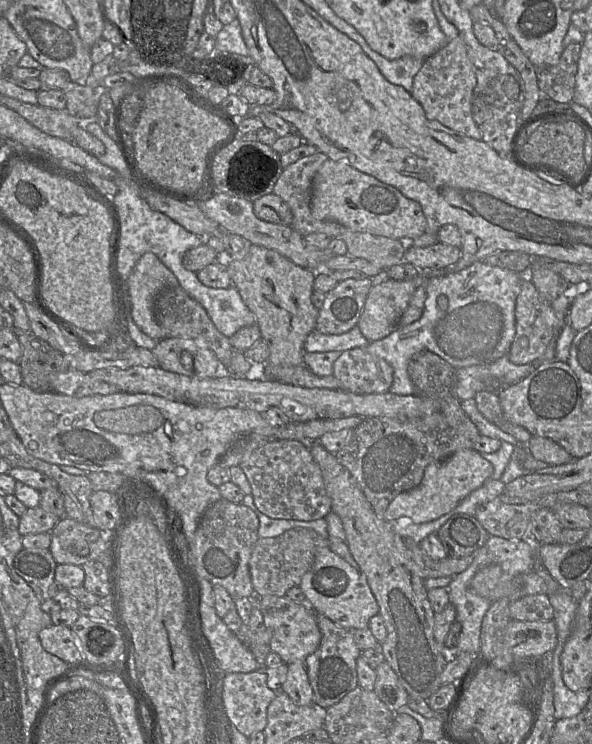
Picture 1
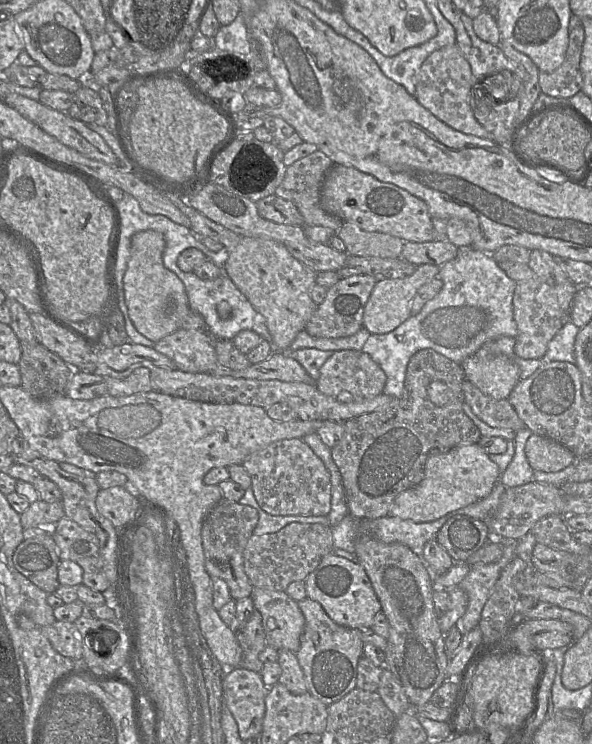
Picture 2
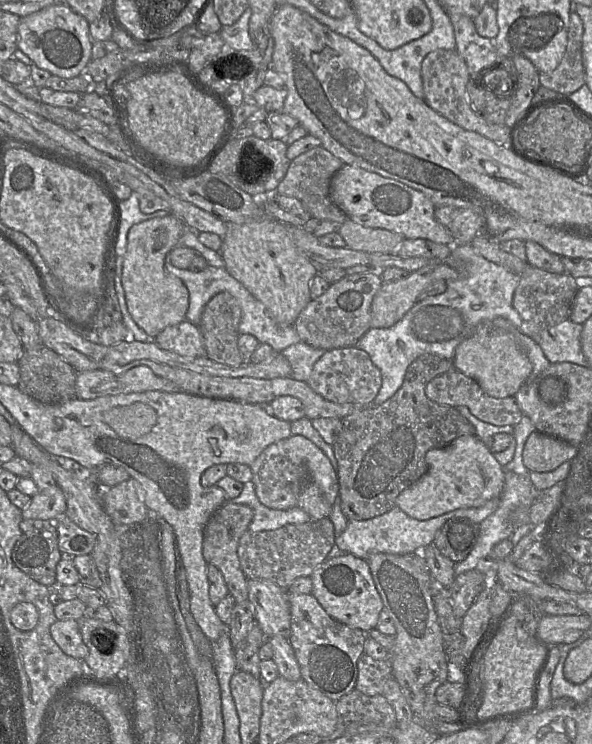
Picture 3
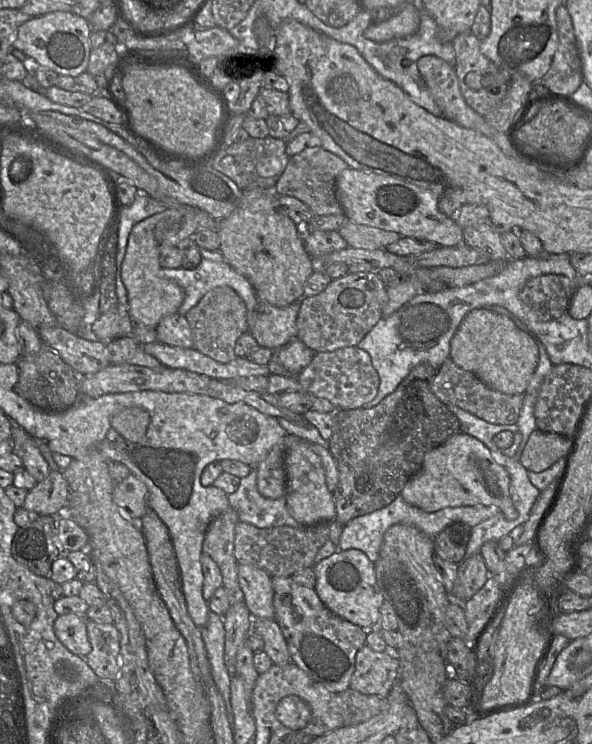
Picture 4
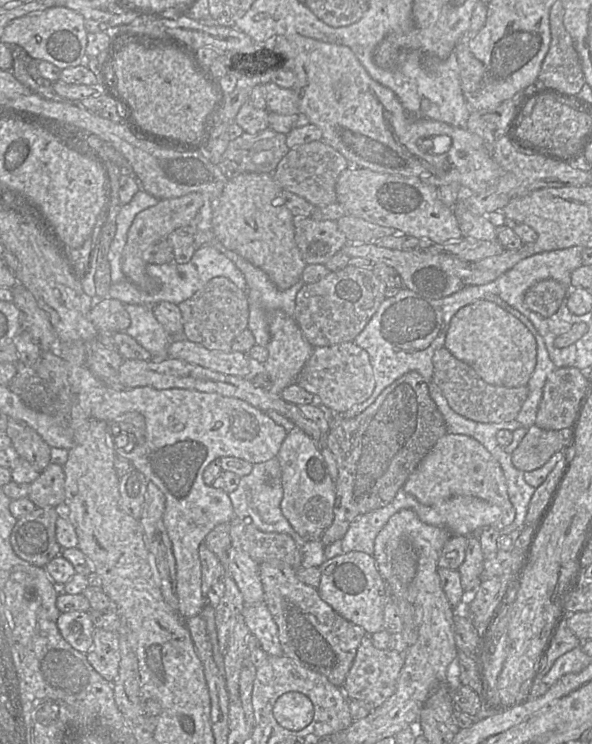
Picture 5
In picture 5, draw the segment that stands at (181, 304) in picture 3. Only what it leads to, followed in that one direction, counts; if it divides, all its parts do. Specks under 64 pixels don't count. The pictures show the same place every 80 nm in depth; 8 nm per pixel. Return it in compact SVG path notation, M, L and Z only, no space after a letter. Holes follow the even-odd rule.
M191 192L181 197L159 200L156 205L138 213L128 231L128 238L122 255L122 271L125 278L142 292L157 292L159 285L147 274L146 266L148 263L144 260L143 253L149 246L165 239L175 229L190 225L203 204L203 194Z

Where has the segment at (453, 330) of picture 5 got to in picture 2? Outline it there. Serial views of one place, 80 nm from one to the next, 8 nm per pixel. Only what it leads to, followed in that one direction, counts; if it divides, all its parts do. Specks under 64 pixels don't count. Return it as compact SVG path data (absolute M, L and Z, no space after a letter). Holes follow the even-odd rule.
M480 348L461 363L465 377L494 399L509 397L520 380L520 368L505 355L482 352Z

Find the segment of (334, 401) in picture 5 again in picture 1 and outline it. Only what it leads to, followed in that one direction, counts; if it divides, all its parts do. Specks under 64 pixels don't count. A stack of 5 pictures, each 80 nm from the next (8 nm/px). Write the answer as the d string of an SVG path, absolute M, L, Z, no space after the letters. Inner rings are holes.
M365 348L343 351L333 365L340 389L357 395L389 392L393 368L384 359L371 355Z

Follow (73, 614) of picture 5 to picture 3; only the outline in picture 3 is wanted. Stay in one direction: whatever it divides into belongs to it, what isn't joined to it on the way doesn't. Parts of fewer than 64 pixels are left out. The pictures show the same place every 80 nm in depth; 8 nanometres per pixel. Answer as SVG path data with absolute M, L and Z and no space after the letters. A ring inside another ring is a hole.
M58 620L51 626L51 634L55 642L64 653L78 660L85 660L89 653L88 647L82 639L82 635L76 620Z

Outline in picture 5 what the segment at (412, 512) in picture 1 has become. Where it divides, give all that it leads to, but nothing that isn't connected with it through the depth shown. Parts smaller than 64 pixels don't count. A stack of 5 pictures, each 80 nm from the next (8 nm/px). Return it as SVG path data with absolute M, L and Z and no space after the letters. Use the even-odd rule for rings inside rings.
M447 433L442 436L410 474L403 489L426 506L457 495L485 500L501 508L503 526L511 525L516 517L499 463L480 442L467 435Z

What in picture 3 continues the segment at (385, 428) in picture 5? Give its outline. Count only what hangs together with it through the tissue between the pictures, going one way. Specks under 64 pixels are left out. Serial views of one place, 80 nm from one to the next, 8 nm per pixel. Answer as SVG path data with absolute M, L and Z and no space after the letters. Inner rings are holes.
M422 354L409 365L401 387L391 398L378 406L357 409L341 419L342 428L332 446L337 461L338 496L342 512L348 521L367 520L390 511L400 493L427 472L425 456L429 450L444 448L461 436L475 435L475 427L456 407L431 401L425 393L428 382L454 368L452 360Z

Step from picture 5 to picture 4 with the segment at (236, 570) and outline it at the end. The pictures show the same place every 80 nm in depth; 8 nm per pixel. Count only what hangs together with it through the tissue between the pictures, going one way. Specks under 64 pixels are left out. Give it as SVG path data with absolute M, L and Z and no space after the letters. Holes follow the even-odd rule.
M238 564L238 582L244 594L244 604L254 618L274 619L274 590L271 578L260 568Z

